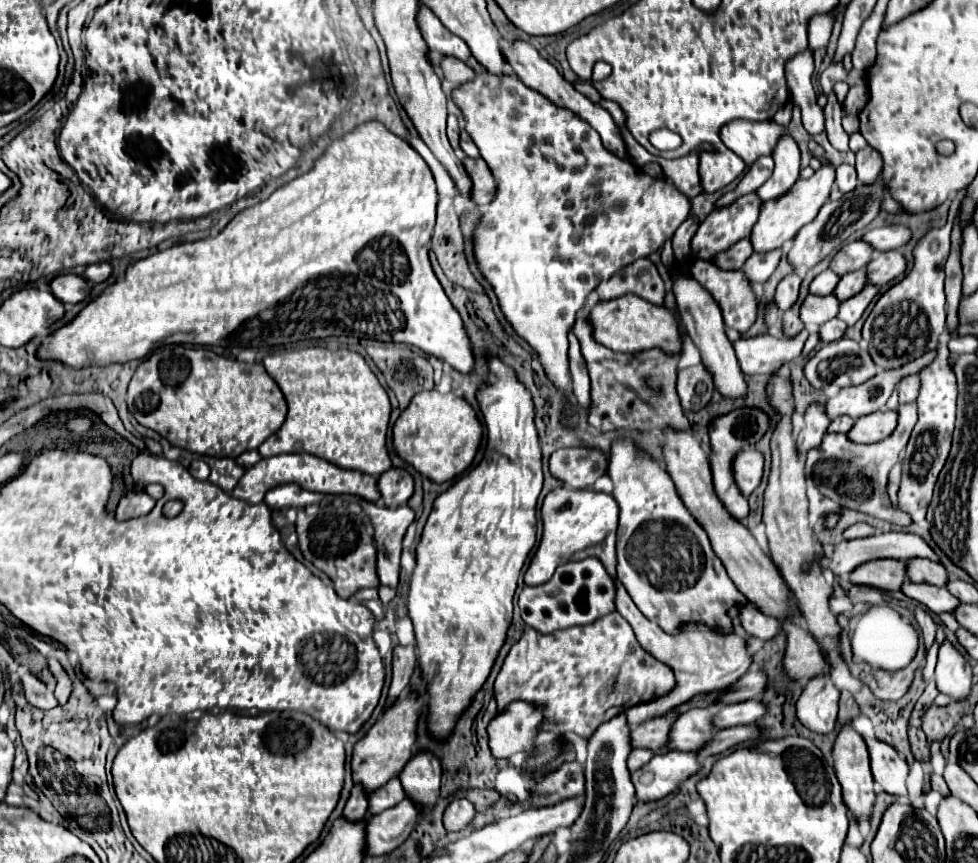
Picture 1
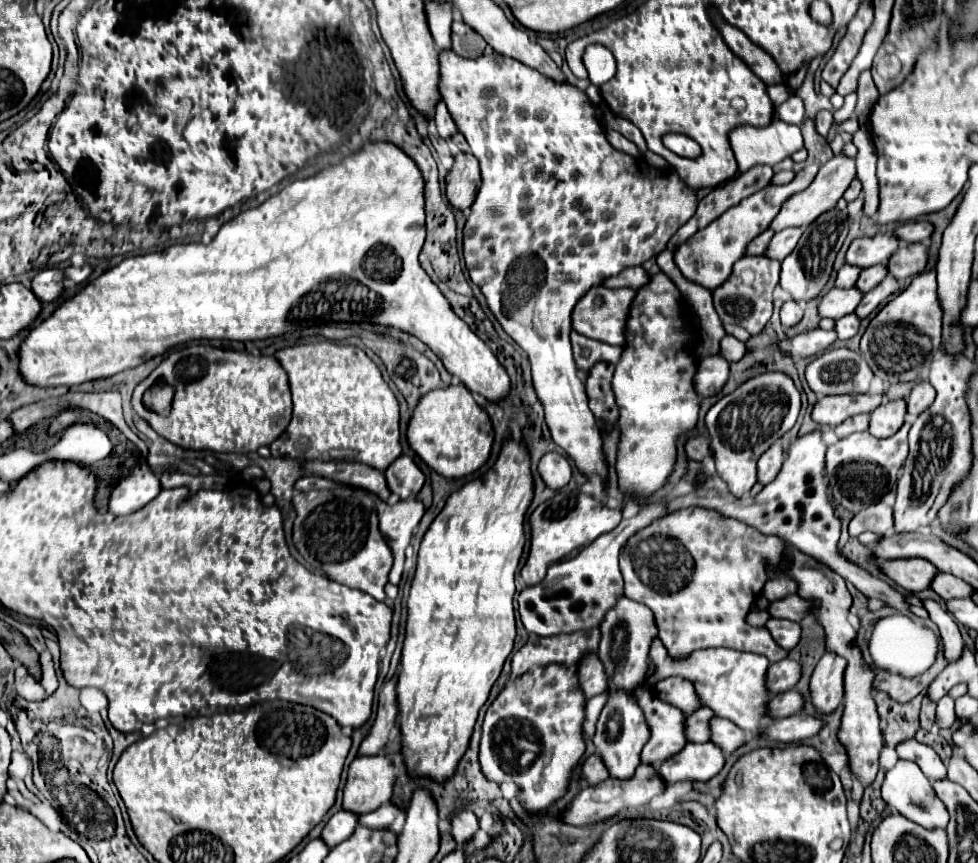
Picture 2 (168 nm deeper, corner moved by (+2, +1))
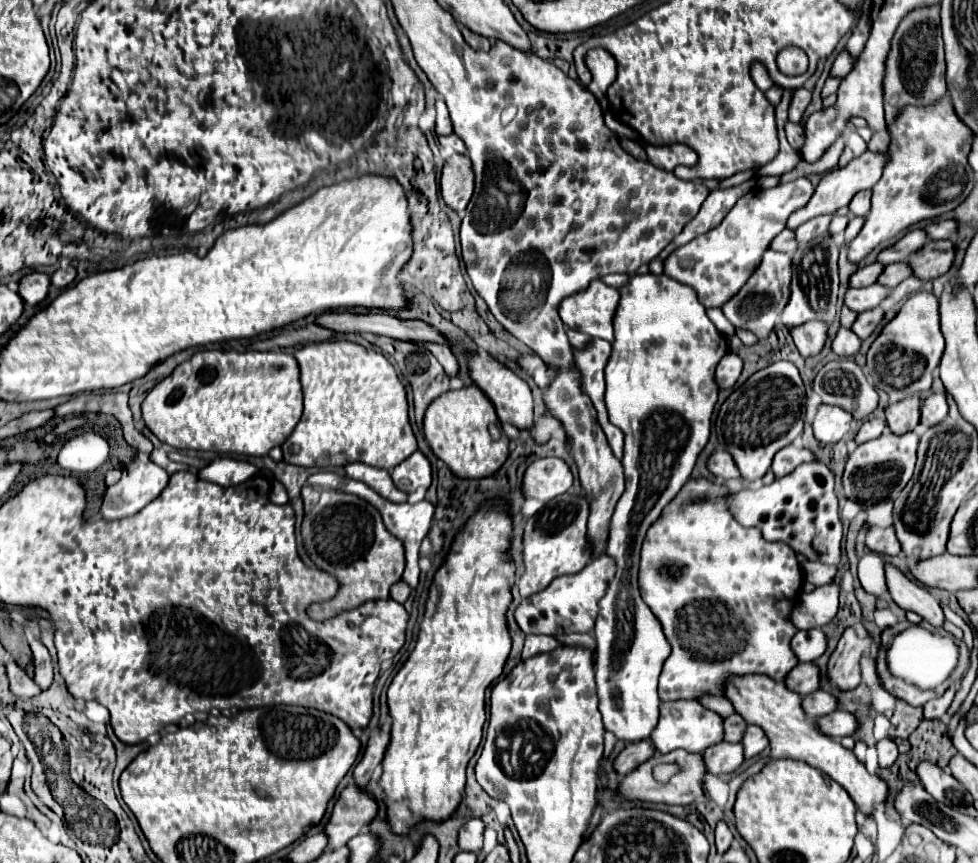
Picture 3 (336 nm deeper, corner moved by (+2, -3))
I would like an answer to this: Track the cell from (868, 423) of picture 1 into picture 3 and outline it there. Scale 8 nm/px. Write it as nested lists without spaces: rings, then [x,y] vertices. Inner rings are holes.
[[[910,396],[886,408],[886,424],[892,434],[906,434],[920,422],[920,398]]]

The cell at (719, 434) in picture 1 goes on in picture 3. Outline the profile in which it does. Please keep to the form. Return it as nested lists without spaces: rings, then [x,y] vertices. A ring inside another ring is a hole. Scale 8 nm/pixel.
[[[782,360],[752,374],[724,400],[716,418],[716,436],[724,450],[734,456],[740,478],[758,480],[768,472],[774,454],[802,434],[804,414],[806,392],[798,368]]]

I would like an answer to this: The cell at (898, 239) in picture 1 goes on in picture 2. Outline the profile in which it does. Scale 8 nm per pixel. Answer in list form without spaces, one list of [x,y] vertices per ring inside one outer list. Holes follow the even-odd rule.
[[[920,220],[920,222],[906,222],[902,224],[898,230],[896,230],[896,236],[900,240],[906,240],[906,242],[924,242],[932,236],[934,232],[934,224],[926,222],[926,220]]]

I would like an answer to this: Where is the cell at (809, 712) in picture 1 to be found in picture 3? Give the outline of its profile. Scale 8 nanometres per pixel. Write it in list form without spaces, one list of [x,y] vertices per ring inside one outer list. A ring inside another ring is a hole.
[[[846,628],[838,646],[836,646],[836,650],[832,652],[832,656],[828,660],[828,680],[830,680],[830,684],[834,688],[842,690],[842,692],[854,690],[860,684],[860,656],[868,650],[870,650],[870,638],[858,638],[852,628]]]

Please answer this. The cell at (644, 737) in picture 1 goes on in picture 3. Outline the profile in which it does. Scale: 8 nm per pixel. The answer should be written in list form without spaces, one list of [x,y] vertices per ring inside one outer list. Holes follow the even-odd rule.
[[[738,714],[724,718],[724,740],[726,742],[738,742],[742,738],[744,728],[746,728],[746,722]]]

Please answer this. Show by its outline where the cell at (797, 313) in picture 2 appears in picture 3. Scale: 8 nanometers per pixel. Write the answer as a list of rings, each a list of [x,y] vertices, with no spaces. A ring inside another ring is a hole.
[[[812,320],[812,322],[790,328],[790,334],[804,358],[816,356],[824,348],[824,342],[826,342],[826,322]]]

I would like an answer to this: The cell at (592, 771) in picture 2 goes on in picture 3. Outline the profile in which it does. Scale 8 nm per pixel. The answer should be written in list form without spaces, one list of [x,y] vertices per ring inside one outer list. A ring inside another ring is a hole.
[[[642,740],[642,742],[636,742],[636,744],[624,746],[614,758],[614,772],[624,776],[652,756],[654,756],[654,748],[652,748],[650,740]]]

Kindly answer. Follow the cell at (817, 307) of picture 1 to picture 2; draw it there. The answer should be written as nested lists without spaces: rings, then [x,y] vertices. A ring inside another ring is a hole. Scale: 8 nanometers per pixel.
[[[834,288],[820,300],[820,316],[838,320],[846,314],[852,314],[858,308],[862,298],[864,292],[860,292],[858,288],[848,288],[848,290]]]

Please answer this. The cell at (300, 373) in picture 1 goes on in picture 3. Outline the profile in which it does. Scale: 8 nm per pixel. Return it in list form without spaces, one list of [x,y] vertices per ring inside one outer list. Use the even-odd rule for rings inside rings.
[[[330,339],[328,342],[308,343],[294,354],[300,368],[300,382],[304,392],[304,412],[294,432],[282,444],[284,462],[296,466],[344,466],[350,462],[364,462],[374,468],[392,470],[396,464],[416,452],[416,438],[408,422],[406,390],[396,376],[392,364],[384,354],[366,350],[348,340]]]

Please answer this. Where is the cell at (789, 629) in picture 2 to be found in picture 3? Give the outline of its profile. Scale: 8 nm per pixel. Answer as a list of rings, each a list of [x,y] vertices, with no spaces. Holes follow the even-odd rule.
[[[814,628],[810,632],[800,630],[800,632],[794,634],[792,648],[794,648],[794,654],[798,656],[800,662],[812,662],[812,660],[816,660],[818,656],[824,654],[826,636],[824,636],[824,632],[820,628]]]

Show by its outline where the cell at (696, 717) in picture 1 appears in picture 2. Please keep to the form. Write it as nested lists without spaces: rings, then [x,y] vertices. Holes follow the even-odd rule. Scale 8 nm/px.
[[[716,718],[710,722],[712,728],[712,742],[716,742],[726,754],[732,754],[740,746],[746,744],[744,732],[730,720],[726,718]]]

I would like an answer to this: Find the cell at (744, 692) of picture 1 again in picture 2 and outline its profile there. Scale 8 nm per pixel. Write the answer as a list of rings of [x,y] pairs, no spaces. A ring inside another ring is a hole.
[[[786,658],[786,660],[780,660],[778,664],[770,666],[766,684],[770,684],[770,692],[782,694],[782,692],[792,690],[798,684],[800,676],[802,676],[802,666],[796,660]]]

